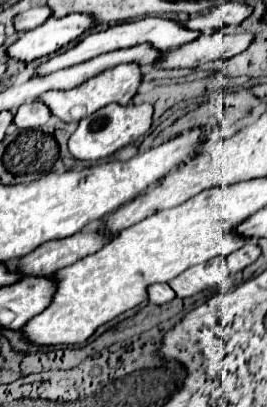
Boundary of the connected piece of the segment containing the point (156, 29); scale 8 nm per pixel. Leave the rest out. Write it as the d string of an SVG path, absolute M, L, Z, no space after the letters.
M142 18L142 20L136 20L136 22L126 22L126 24L118 24L118 26L112 26L108 30L102 30L102 32L92 32L88 34L82 42L78 42L74 48L62 52L62 54L56 54L52 56L48 62L44 62L42 66L36 68L34 74L50 74L50 72L56 72L60 68L68 68L68 66L74 66L74 64L80 64L84 60L90 60L94 56L100 56L104 52L112 52L112 50L120 50L120 48L130 48L130 46L136 46L136 44L142 44L142 42L152 42L154 48L162 48L162 50L174 50L174 48L180 48L192 40L196 40L200 36L200 32L196 30L190 30L190 28L184 28L180 22L174 22L174 20L168 20L168 18Z

